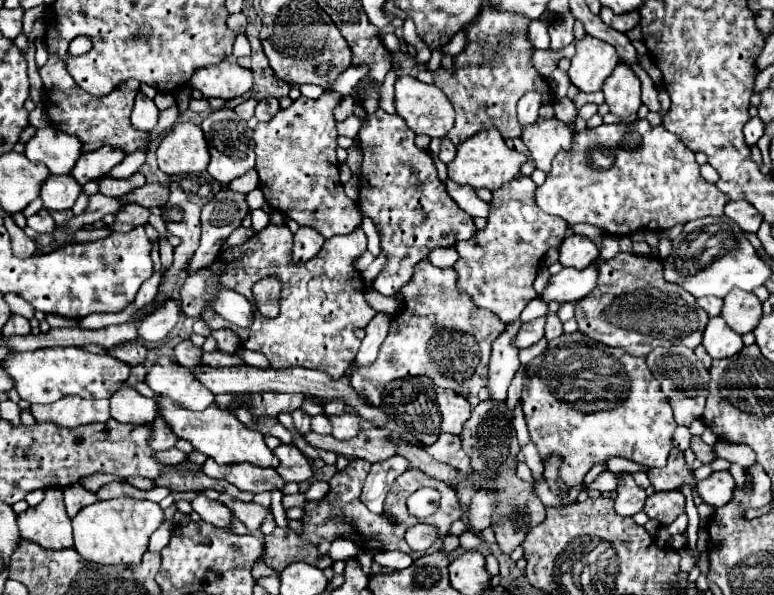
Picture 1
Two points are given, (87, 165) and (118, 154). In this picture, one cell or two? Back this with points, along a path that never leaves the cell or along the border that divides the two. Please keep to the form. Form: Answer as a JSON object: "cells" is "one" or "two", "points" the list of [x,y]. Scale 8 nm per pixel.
{"cells":"one","points":[[102,157]]}

